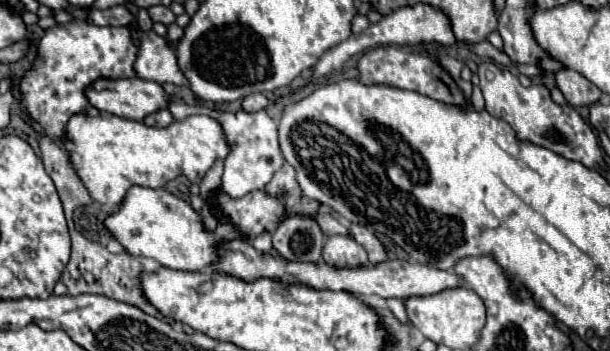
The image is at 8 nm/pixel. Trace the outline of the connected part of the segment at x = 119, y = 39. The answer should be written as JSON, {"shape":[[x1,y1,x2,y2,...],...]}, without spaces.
{"shape":[[73,19,73,21,69,21,69,23,59,23,59,25,51,27,51,29,45,29,43,37,41,37,39,43,37,43,37,53,35,53,33,65,23,73,23,77,21,77,19,83,17,83,17,91,19,91,19,95,21,95,21,105,23,105,23,109,25,109,25,117,27,117,29,121,39,123,45,137,49,137,49,139,53,139,53,141,57,141,57,143,59,143,59,141,65,141,65,123,67,123,73,115,87,113,87,111,91,109,91,103,89,103,89,99,85,97,85,89,87,89,93,81,97,81,99,77,103,77,103,79,137,77,137,73,135,73,135,59,137,59,137,53,139,53,139,47,133,43,133,35,131,35,131,29,129,29,129,27,113,27,113,25,99,27,99,25,93,25,93,23,89,23,89,21,77,21,77,19]]}

